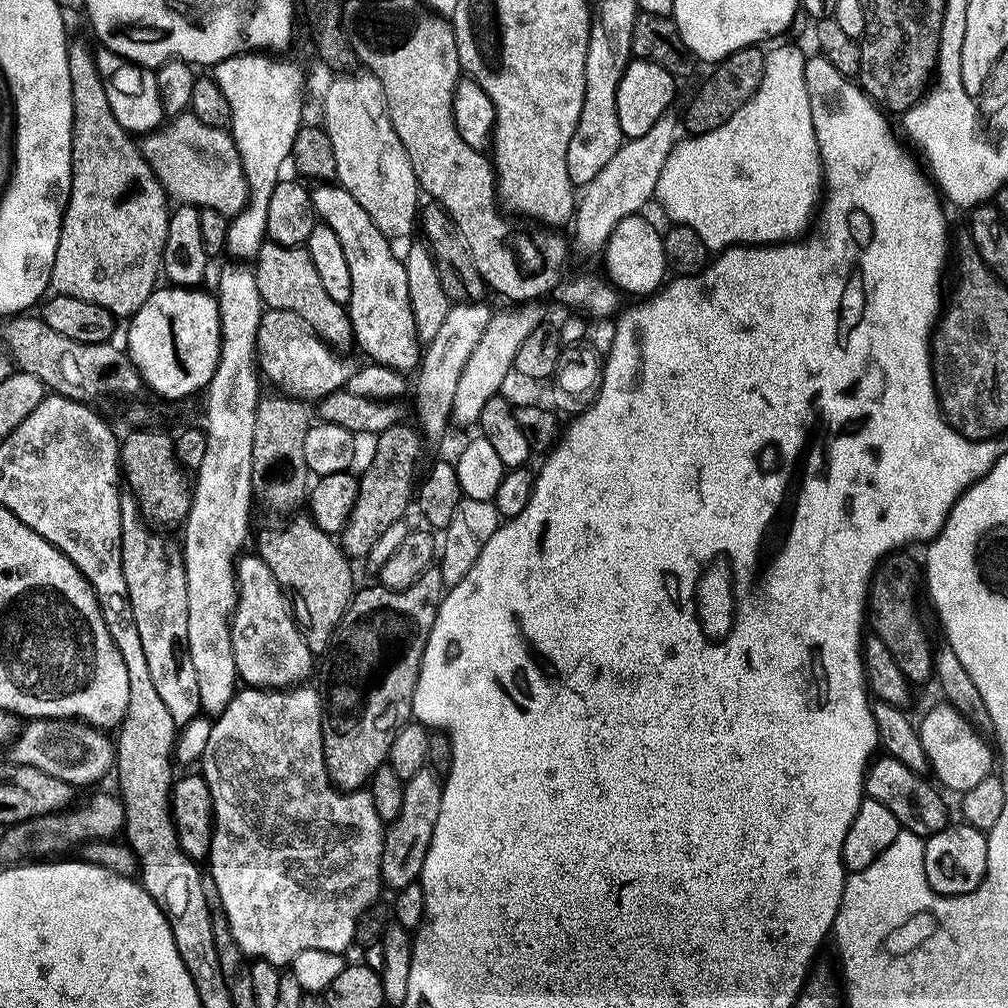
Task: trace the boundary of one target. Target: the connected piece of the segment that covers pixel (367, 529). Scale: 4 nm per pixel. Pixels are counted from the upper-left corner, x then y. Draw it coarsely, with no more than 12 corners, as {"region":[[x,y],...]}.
{"region":[[407,423],[375,437],[376,453],[342,533],[366,558],[405,519],[418,492],[422,436]]}

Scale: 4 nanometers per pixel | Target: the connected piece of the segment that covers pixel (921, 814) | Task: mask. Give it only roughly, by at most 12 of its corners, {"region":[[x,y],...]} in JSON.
{"region":[[884,754],[866,796],[903,831],[929,838],[950,826],[935,783]]}

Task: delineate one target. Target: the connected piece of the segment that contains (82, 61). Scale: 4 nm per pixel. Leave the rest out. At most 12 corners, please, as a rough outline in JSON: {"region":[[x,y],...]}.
{"region":[[70,55],[72,193],[53,293],[131,318],[162,280],[172,212]]}

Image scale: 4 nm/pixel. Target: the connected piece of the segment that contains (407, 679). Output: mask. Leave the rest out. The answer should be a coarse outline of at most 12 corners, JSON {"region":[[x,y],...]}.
{"region":[[439,579],[361,587],[322,687],[332,784],[363,792],[413,719]]}

